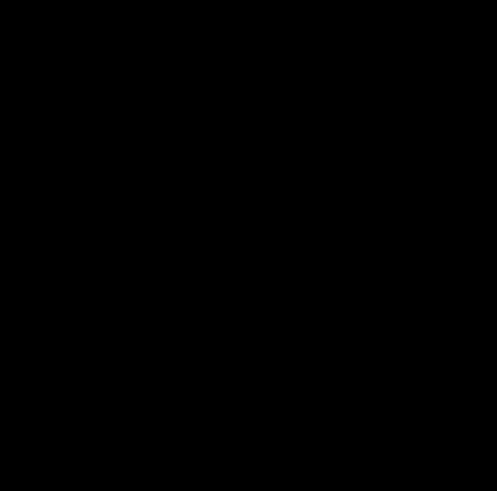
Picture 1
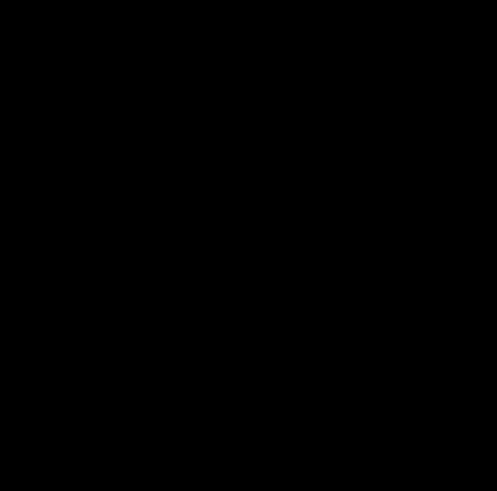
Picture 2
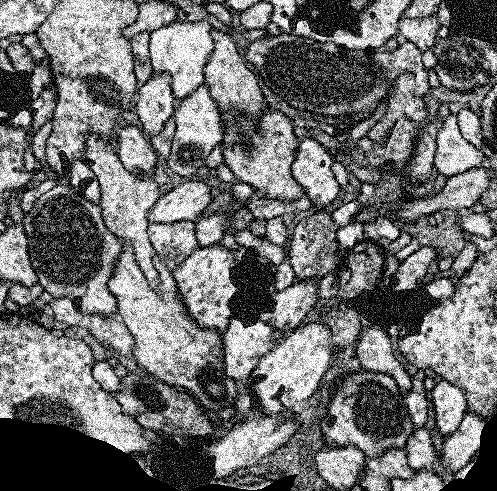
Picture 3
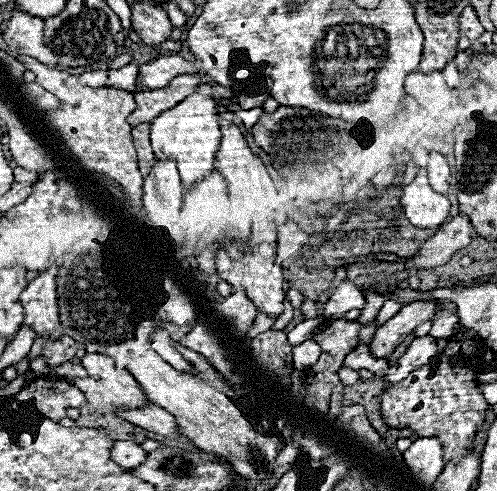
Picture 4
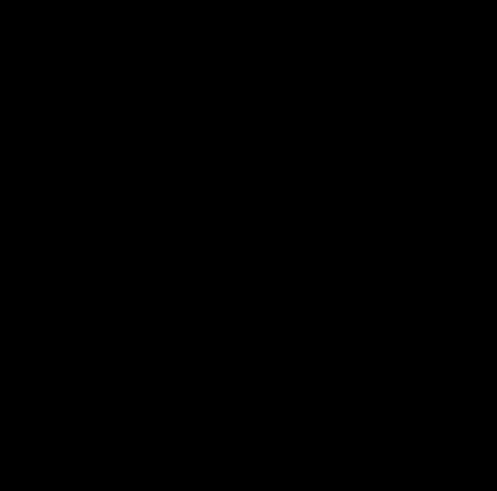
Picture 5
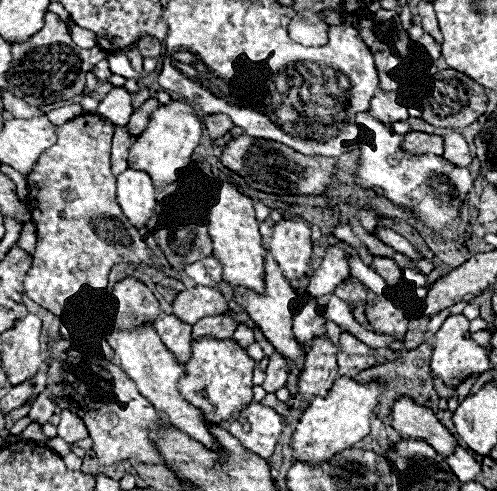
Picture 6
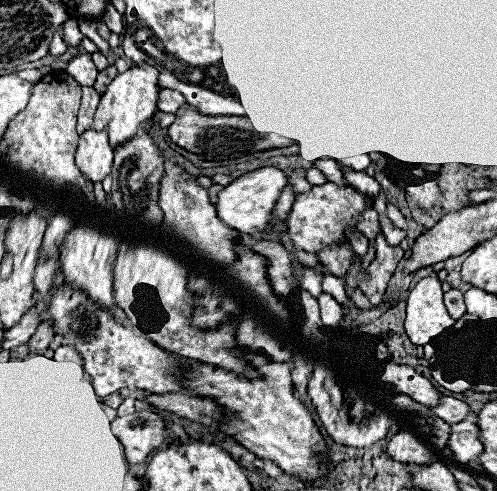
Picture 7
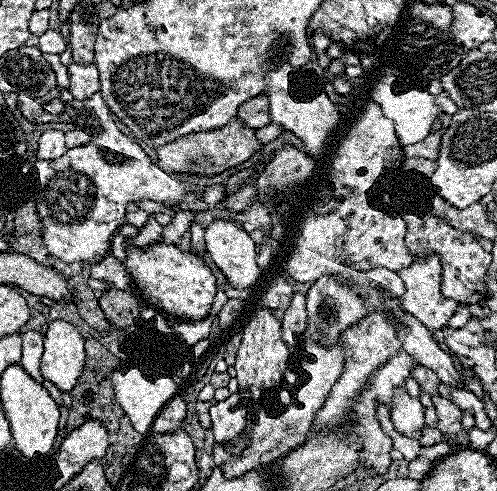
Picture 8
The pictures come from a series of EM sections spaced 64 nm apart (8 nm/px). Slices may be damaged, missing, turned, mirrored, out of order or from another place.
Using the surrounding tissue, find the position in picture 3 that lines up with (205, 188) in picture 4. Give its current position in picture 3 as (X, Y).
(198, 92)

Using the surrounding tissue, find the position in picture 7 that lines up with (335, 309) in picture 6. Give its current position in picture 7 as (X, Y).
(316, 270)

